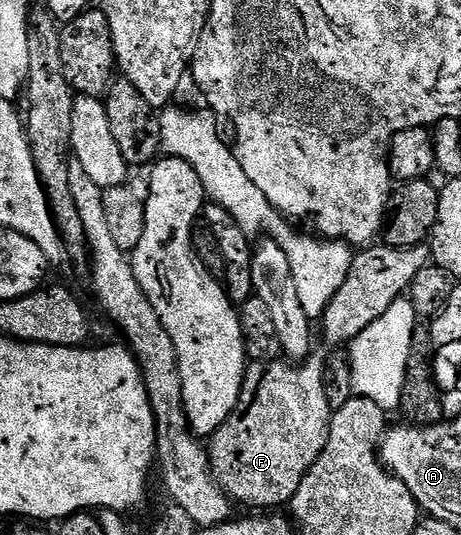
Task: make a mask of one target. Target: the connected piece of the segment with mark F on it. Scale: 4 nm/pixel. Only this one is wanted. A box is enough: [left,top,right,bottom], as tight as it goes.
[208,353,332,509]

